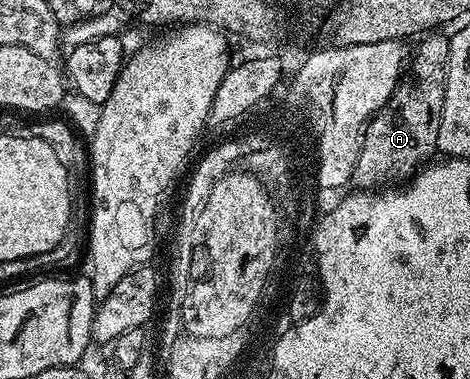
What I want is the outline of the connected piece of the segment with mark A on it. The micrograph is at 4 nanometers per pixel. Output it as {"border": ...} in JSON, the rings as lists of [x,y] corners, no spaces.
{"border":[[[434,31],[419,40],[423,41],[418,45],[418,58],[409,62],[388,103],[375,117],[371,117],[366,126],[366,134],[362,136],[362,150],[356,159],[352,178],[359,190],[370,191],[375,187],[409,182],[433,158],[430,156],[435,156],[441,109],[444,107],[445,60],[450,45],[450,37],[442,33]]]}

